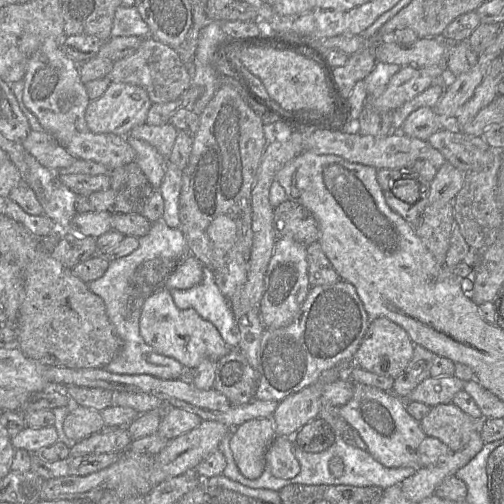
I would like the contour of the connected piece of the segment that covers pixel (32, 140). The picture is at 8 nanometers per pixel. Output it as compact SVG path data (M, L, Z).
M31 130L22 145L42 166L54 172L77 160L46 130Z

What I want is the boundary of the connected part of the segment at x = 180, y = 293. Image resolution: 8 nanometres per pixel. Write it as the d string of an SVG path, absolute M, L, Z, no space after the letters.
M204 266L202 281L192 288L170 291L179 309L194 309L205 320L211 322L230 348L238 348L239 331L230 304L216 284L209 268Z

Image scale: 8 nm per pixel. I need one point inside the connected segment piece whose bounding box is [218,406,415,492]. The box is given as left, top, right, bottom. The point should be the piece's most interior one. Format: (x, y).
(341, 464)

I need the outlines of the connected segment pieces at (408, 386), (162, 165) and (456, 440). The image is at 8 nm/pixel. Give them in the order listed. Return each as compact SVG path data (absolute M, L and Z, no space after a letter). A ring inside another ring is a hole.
M414 345L412 359L404 372L394 379L392 393L406 398L423 380L430 377L430 368L437 357L420 345Z
M130 135L127 136L127 140L136 153L135 162L154 190L158 190L163 181L168 160L143 140L133 138Z
M453 403L439 404L431 407L429 413L419 424L426 436L439 439L447 445L452 452L462 450L468 444L472 433L478 430L478 422Z

